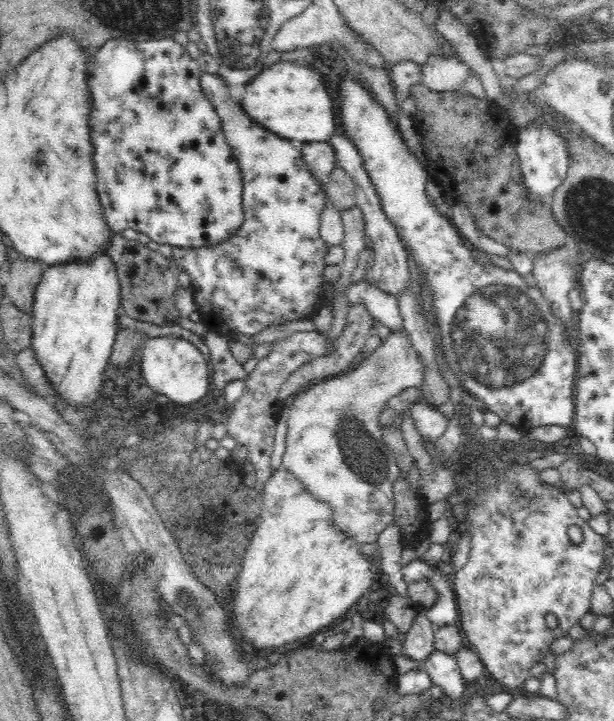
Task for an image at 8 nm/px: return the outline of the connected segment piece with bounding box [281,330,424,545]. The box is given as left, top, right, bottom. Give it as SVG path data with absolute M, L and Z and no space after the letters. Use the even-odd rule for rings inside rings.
M406 330L398 333L392 331L379 348L372 354L363 356L356 369L348 370L341 376L325 378L321 384L307 386L287 406L286 452L281 465L298 478L310 494L332 506L332 521L338 531L362 545L376 541L380 533L394 523L392 486L402 471L394 454L384 443L379 414L386 407L386 402L390 398L396 399L403 390L409 387L422 388L424 362L421 362L419 356L420 353L414 350Z

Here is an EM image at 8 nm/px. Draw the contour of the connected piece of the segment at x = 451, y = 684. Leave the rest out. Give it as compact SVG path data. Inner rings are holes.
M434 649L424 661L424 666L433 684L440 686L442 692L459 705L467 684L455 657Z

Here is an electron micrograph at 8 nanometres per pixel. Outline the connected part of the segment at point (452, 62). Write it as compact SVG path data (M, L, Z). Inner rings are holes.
M430 55L420 67L421 82L433 91L459 90L466 79L474 74L466 63L456 57Z

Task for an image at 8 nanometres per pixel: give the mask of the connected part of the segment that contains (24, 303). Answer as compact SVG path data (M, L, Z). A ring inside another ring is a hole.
M28 258L25 262L15 260L11 262L9 281L2 286L2 292L9 296L20 311L32 314L35 290L42 275L38 260Z

